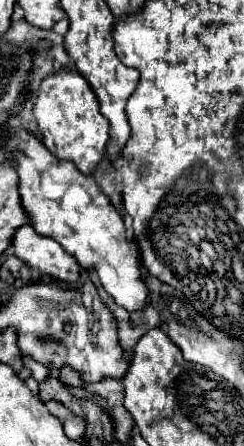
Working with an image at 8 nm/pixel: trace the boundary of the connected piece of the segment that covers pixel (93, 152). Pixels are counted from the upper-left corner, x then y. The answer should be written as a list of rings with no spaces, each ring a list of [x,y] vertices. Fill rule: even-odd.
[[[63,70],[47,76],[39,88],[33,114],[43,132],[43,144],[51,154],[61,160],[75,162],[77,170],[87,176],[95,172],[105,156],[109,120],[99,112],[95,92],[87,86],[87,80],[77,74],[77,70]]]

